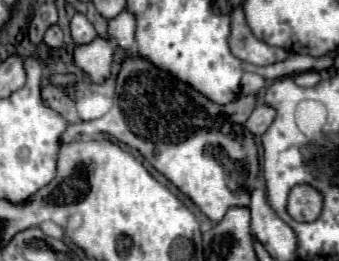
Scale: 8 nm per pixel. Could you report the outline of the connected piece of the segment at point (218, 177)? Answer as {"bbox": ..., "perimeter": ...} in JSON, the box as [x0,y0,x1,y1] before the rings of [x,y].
{"bbox":[62,56,258,222],"perimeter":[[[136,56],[122,62],[114,100],[116,104],[102,118],[70,124],[62,134],[62,144],[76,140],[76,136],[94,134],[108,134],[114,140],[128,144],[130,148],[138,150],[160,174],[164,174],[182,194],[186,194],[202,214],[214,222],[220,222],[230,206],[248,206],[250,192],[254,190],[258,176],[258,148],[254,144],[254,136],[244,130],[244,124],[258,104],[256,96],[240,96],[226,106],[218,106],[200,92],[192,90],[188,84],[178,82],[170,74],[152,66],[148,60]]]}

